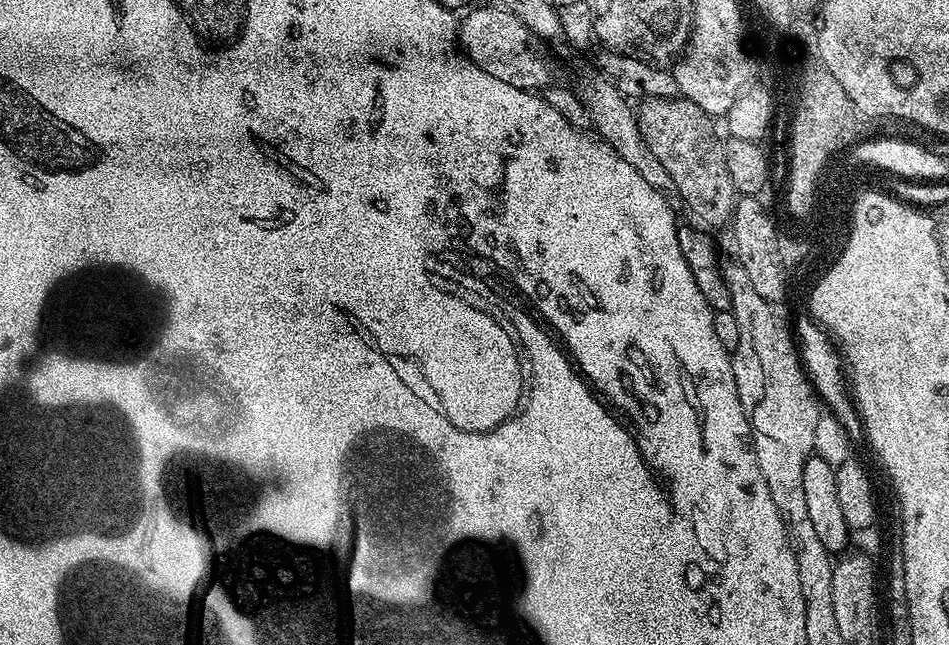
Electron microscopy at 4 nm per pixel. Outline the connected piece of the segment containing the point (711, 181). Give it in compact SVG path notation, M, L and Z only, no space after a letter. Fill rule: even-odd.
M650 98L639 105L636 121L642 138L646 138L646 146L650 146L666 174L670 174L676 196L684 199L685 206L701 220L699 223L705 229L713 230L723 224L725 227L731 221L738 193L732 185L730 170L726 170L726 154L721 137L716 137L713 117L683 98Z

